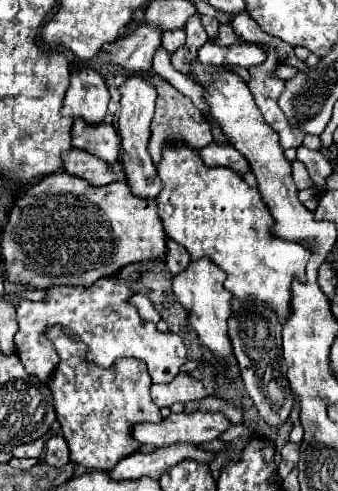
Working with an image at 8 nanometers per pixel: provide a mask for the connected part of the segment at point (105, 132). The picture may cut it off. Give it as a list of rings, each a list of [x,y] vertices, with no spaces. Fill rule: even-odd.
[[[76,119],[72,125],[72,147],[84,149],[114,165],[120,153],[120,137],[108,123],[90,125],[84,119]]]

